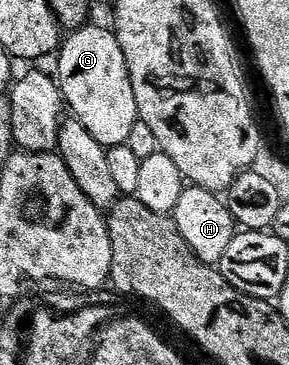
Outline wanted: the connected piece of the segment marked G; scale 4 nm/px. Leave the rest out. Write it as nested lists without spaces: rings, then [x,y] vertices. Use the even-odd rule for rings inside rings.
[[[109,27],[75,28],[67,36],[70,37],[67,40],[65,37],[56,56],[56,79],[65,107],[74,111],[71,112],[73,119],[81,122],[84,130],[88,130],[96,142],[103,144],[107,150],[121,149],[132,134],[132,126],[136,126],[140,120],[132,78],[120,42]]]

